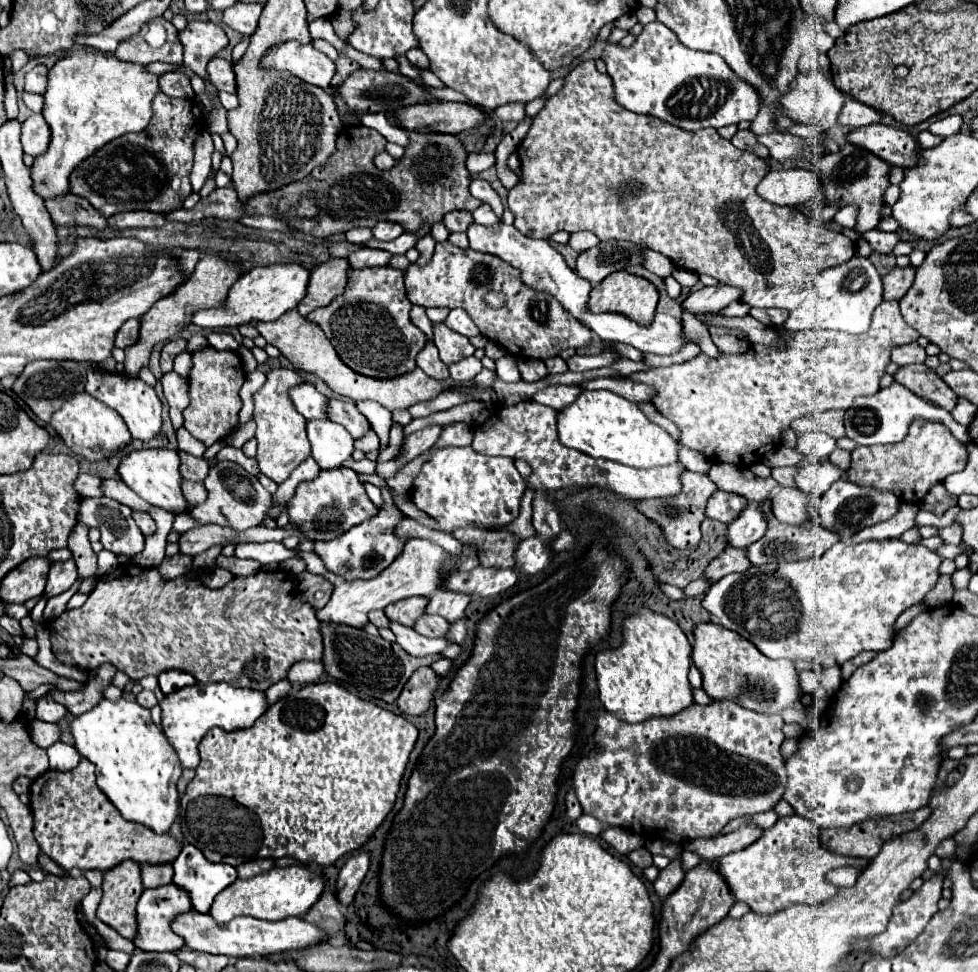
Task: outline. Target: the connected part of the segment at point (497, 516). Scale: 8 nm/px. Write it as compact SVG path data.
M444 447L422 465L412 489L410 497L416 507L436 517L440 531L450 533L466 525L488 529L514 521L526 487L510 457L486 457L472 447Z

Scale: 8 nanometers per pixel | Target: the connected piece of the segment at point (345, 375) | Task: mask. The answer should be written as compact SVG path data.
M296 309L290 311L290 313L284 313L282 317L278 317L278 321L256 321L254 327L260 331L260 335L272 343L274 347L280 349L280 353L284 357L288 357L292 361L292 365L296 369L302 369L302 371L310 371L310 373L316 373L322 381L328 383L328 387L342 395L342 397L348 397L352 401L376 401L380 403L382 407L386 407L388 411L396 411L396 409L406 409L418 401L428 401L428 399L434 399L436 395L440 395L446 387L450 385L468 385L472 387L472 381L466 381L466 383L456 383L456 381L438 381L438 379L432 379L428 377L422 369L414 369L410 373L404 373L400 377L392 377L392 379L376 379L376 377L366 377L366 375L360 375L356 371L352 371L342 359L340 355L334 351L334 347L330 345L328 337L322 333L322 329L318 325L314 325L312 321L308 321L306 317L302 317Z

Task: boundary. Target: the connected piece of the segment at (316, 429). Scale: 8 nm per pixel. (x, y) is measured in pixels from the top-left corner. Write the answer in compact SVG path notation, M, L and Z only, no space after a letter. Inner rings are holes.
M308 421L306 431L312 445L312 457L320 469L336 469L352 457L354 439L342 425L334 421Z

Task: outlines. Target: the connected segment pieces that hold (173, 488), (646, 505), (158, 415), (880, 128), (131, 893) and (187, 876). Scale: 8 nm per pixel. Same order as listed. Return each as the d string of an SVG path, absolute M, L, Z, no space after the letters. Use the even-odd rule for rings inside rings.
M140 449L140 451L132 451L130 455L126 455L120 461L118 473L122 477L122 481L136 493L140 495L144 501L148 501L154 507L166 509L174 515L178 513L186 513L188 511L188 503L182 495L182 475L180 475L180 457L176 451L170 449Z
M682 471L680 481L682 481L682 491L678 495L664 497L664 499L640 499L640 501L632 501L632 505L650 521L660 525L668 545L676 549L690 549L690 547L696 547L702 539L700 523L704 521L706 501L718 487L708 479L708 475L700 475L692 471Z
M88 371L86 391L96 397L98 401L106 403L110 409L118 411L126 421L130 433L138 441L150 441L158 437L162 431L162 403L152 387L148 387L142 379L128 379L118 373L104 373L104 371Z
M872 123L866 127L852 129L846 135L846 143L862 147L882 161L898 167L914 165L914 153L918 151L916 141L904 129Z
M122 861L104 873L104 897L96 911L98 919L114 927L122 937L134 939L138 933L136 905L144 891L140 877L140 863Z
M184 845L174 861L174 883L190 893L194 909L200 913L208 913L214 897L236 879L238 873L234 867L206 861L202 851L194 849L194 845Z

